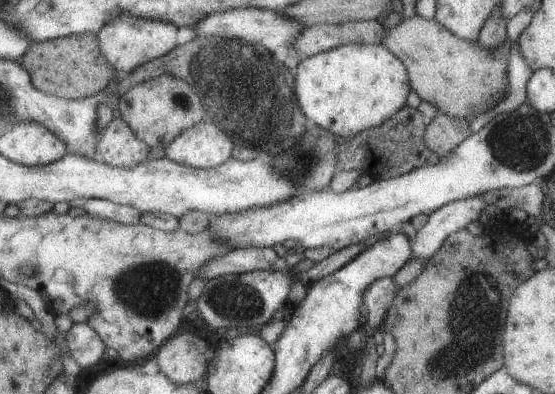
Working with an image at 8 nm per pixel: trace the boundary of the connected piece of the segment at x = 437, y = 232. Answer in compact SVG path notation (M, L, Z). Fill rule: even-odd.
M481 195L461 198L443 204L427 216L421 229L416 230L414 241L410 242L411 258L419 258L424 262L442 246L443 240L469 222L478 220L487 204Z

